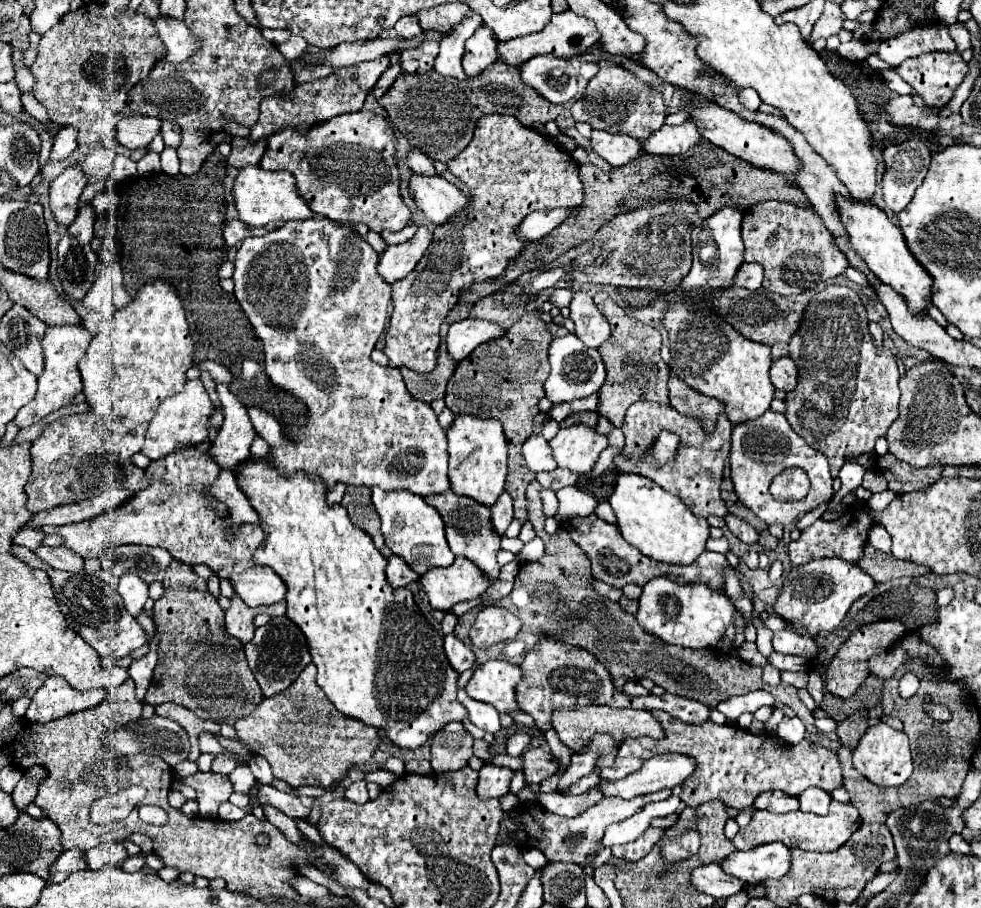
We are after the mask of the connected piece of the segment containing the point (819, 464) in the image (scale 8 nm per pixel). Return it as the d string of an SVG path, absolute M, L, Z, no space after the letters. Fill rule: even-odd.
M766 411L762 417L754 419L754 421L734 425L730 469L732 469L732 483L734 483L734 491L736 491L738 499L768 525L776 523L776 525L788 527L796 519L800 519L804 513L808 513L810 509L818 507L820 503L828 501L834 495L828 459L824 459L824 455L820 451L812 449L806 441L802 441L796 435L796 431L788 425L788 419L776 411ZM788 467L804 469L810 479L808 495L796 503L778 501L768 491L772 479Z

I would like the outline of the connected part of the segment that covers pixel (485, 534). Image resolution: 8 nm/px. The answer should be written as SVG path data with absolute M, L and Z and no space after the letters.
M452 491L448 493L438 493L432 497L424 497L424 501L432 507L438 509L438 513L444 519L446 525L446 539L448 545L452 549L454 555L464 555L470 561L474 561L482 571L486 571L490 575L490 579L494 581L498 577L498 563L496 563L496 551L500 549L500 535L496 535L496 531L492 529L490 523L490 509L486 509L484 505L476 503L470 497L460 497Z

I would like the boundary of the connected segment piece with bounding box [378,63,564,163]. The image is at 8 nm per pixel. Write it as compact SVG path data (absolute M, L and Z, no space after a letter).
M494 63L478 77L464 81L442 77L436 71L428 71L424 79L418 75L402 73L394 85L378 99L378 105L386 109L392 125L408 139L412 147L420 149L432 161L444 163L468 147L474 137L476 123L482 115L514 115L522 125L530 127L534 121L554 121L564 111L564 105L544 101L540 93L528 89L528 85L520 81L520 67L506 63Z

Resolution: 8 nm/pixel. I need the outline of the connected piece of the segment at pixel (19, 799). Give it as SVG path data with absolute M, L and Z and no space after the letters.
M32 767L22 775L16 789L12 791L12 801L18 811L24 811L34 801L36 793L38 793L38 785L44 777L46 777L46 773L42 767Z

